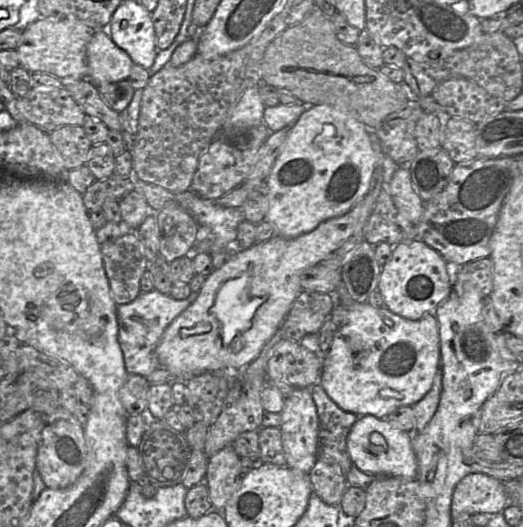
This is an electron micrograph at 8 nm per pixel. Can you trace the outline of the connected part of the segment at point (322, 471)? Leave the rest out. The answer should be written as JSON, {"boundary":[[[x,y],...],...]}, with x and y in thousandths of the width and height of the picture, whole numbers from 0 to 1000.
{"boundary":[[[606,873],[591,905],[598,932],[627,958],[648,960],[663,926],[660,903],[644,884]]]}

